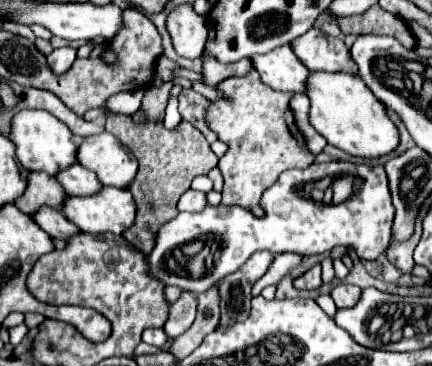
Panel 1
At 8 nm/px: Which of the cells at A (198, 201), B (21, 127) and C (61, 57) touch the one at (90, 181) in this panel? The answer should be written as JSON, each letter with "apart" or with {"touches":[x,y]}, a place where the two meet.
{"A":"apart","B":{"touches":[66,168]},"C":"apart"}

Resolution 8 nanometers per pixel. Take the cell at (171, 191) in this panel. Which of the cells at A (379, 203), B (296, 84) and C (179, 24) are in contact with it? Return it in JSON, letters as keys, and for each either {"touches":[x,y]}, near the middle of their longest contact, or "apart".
{"A":{"touches":[158,231]},"B":"apart","C":"apart"}

